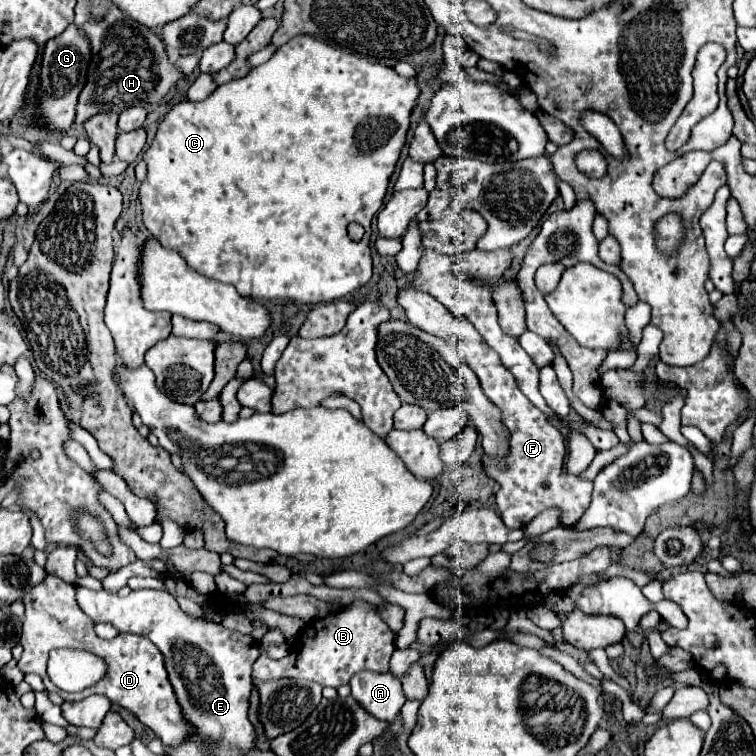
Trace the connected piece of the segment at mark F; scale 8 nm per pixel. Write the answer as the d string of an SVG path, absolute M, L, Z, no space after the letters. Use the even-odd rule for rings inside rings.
M400 287L398 303L404 307L406 317L412 325L426 333L442 337L444 341L460 349L460 353L468 359L472 371L478 375L484 395L502 411L502 423L510 429L510 453L502 461L494 461L486 455L482 459L486 473L500 483L496 505L502 515L502 521L512 529L524 529L530 519L534 519L542 509L560 507L562 523L576 523L576 517L584 515L592 501L592 481L582 481L580 477L568 475L564 471L564 437L554 425L550 425L550 421L540 409L534 409L534 405L526 401L518 385L514 385L514 377L510 377L510 371L502 367L498 353L494 353L494 349L490 349L482 341L478 331L468 321L454 317L442 303L434 301L434 297L430 297L428 293L418 293L410 287Z

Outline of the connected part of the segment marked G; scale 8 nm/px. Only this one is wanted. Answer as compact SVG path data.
M72 23L64 33L50 39L44 49L42 59L42 73L40 73L40 107L42 107L42 123L52 131L68 131L74 123L78 95L86 85L90 63L90 41L88 37Z

